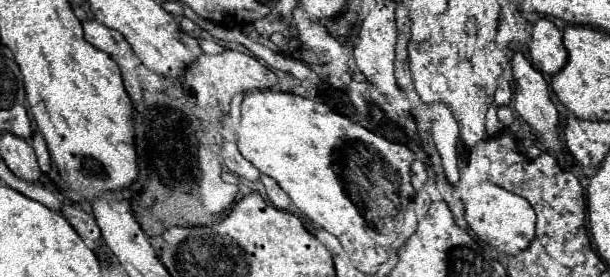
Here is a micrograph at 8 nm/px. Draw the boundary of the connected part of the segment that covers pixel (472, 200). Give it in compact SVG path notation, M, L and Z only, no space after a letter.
M480 182L468 190L466 210L464 210L468 226L476 232L478 238L498 248L500 252L514 254L526 248L534 238L534 210L532 206L518 194L508 192L502 186L492 182Z

